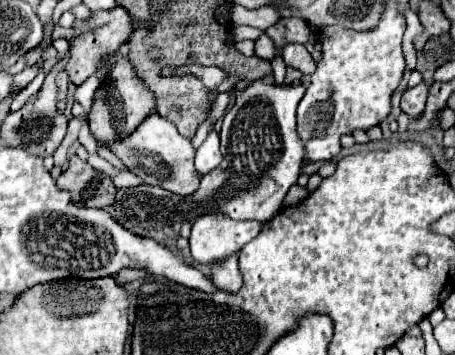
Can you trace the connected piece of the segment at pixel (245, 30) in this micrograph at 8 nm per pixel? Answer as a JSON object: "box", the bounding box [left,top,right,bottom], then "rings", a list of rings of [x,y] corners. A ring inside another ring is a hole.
{"box":[229,26,263,40],"rings":[[[237,26],[237,28],[233,28],[229,34],[231,34],[233,40],[245,40],[245,38],[255,40],[255,38],[259,38],[263,32],[257,30],[257,28],[251,28],[251,26]]]}

